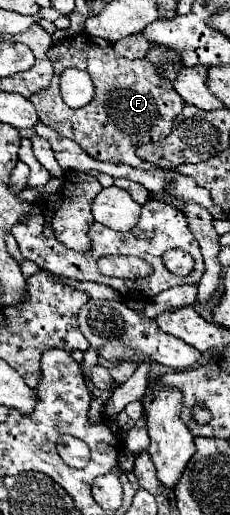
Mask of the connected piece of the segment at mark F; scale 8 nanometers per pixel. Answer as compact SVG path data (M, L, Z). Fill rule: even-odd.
M81 33L77 37L65 39L65 43L53 45L47 53L49 61L53 61L53 79L49 87L33 93L29 101L35 105L39 121L49 125L63 137L69 137L81 145L83 151L89 151L97 161L109 163L125 163L133 167L151 167L151 163L139 161L135 149L139 143L163 141L173 127L175 117L183 109L183 99L173 91L165 77L155 69L149 61L129 61L121 59L113 49L109 49L109 41L101 37L91 37ZM67 67L85 67L95 83L95 97L83 109L69 109L57 89L57 77Z

